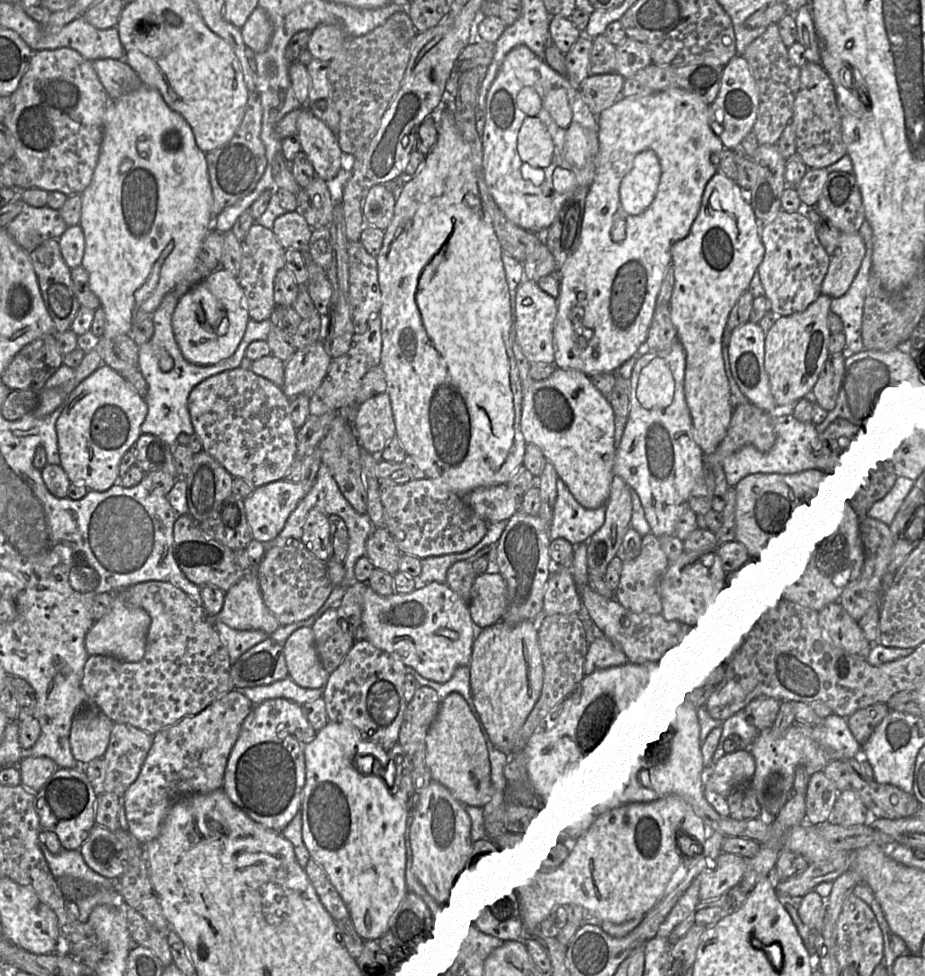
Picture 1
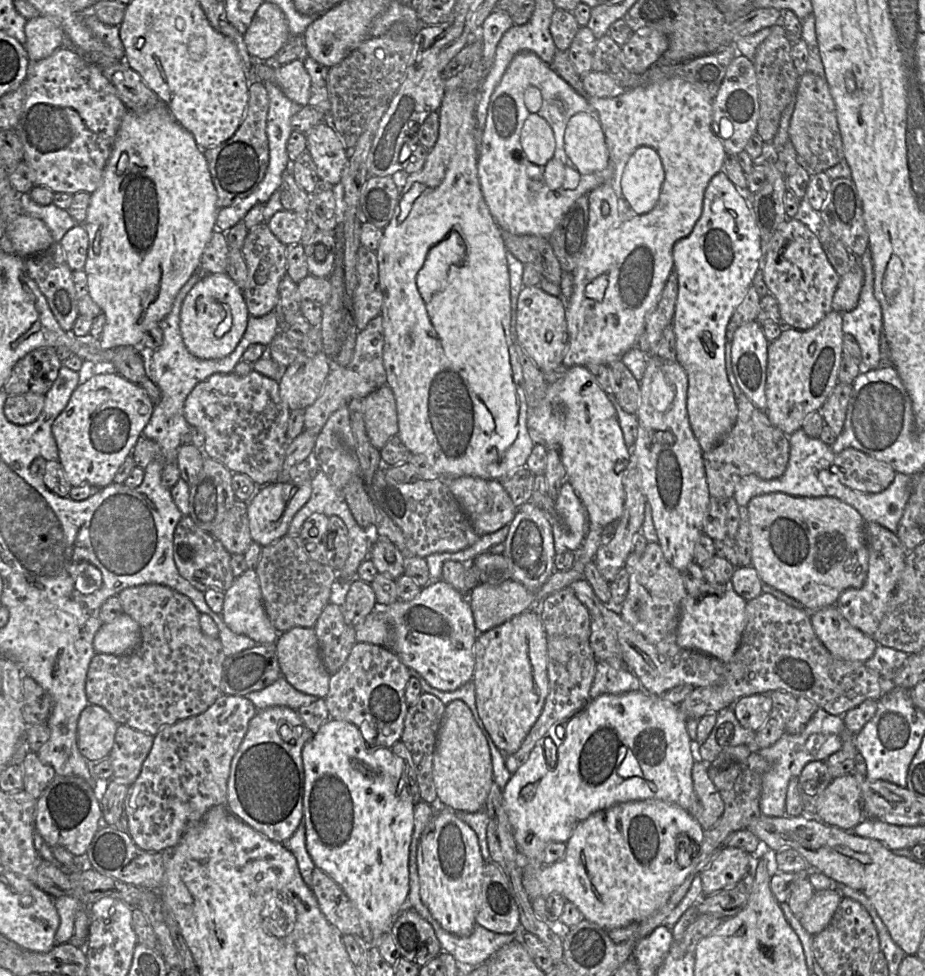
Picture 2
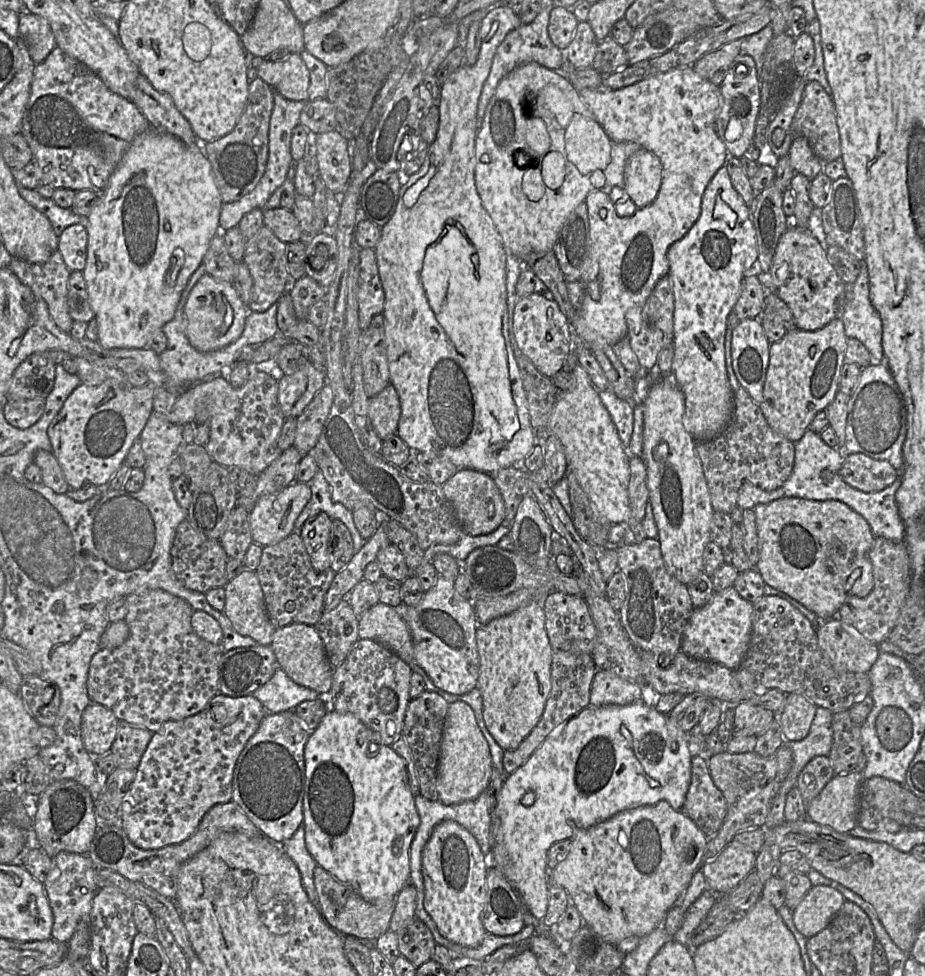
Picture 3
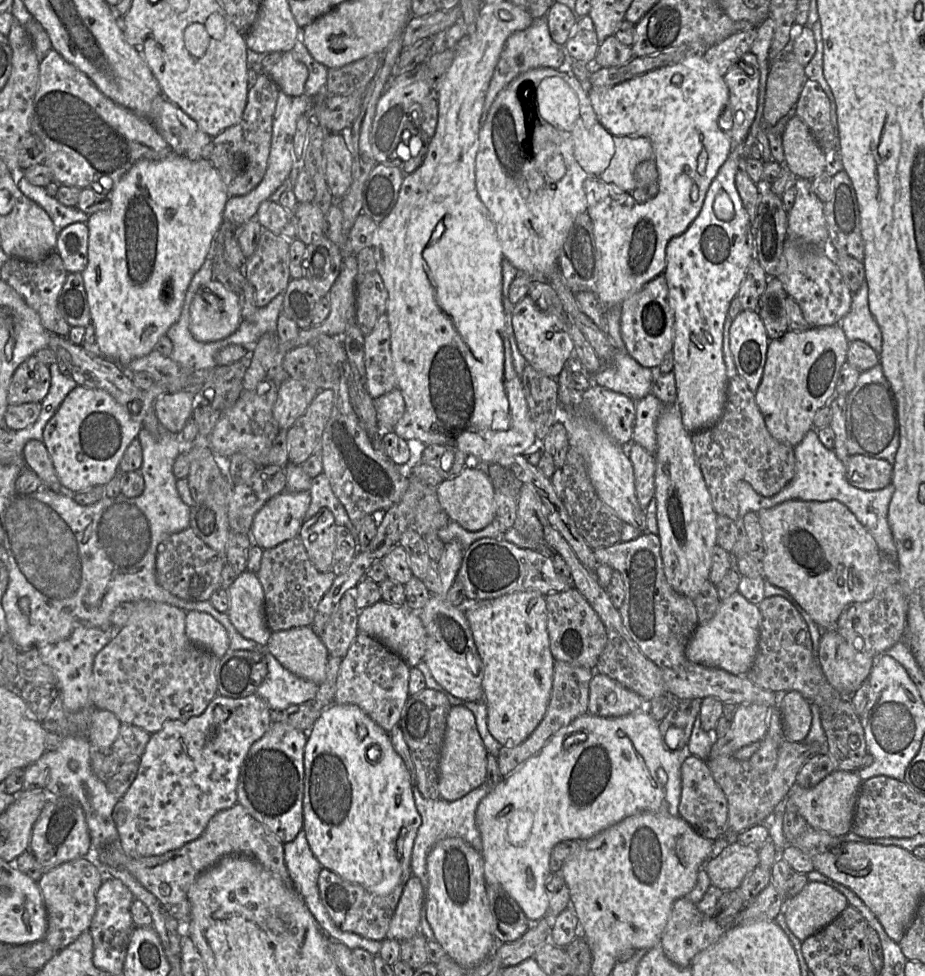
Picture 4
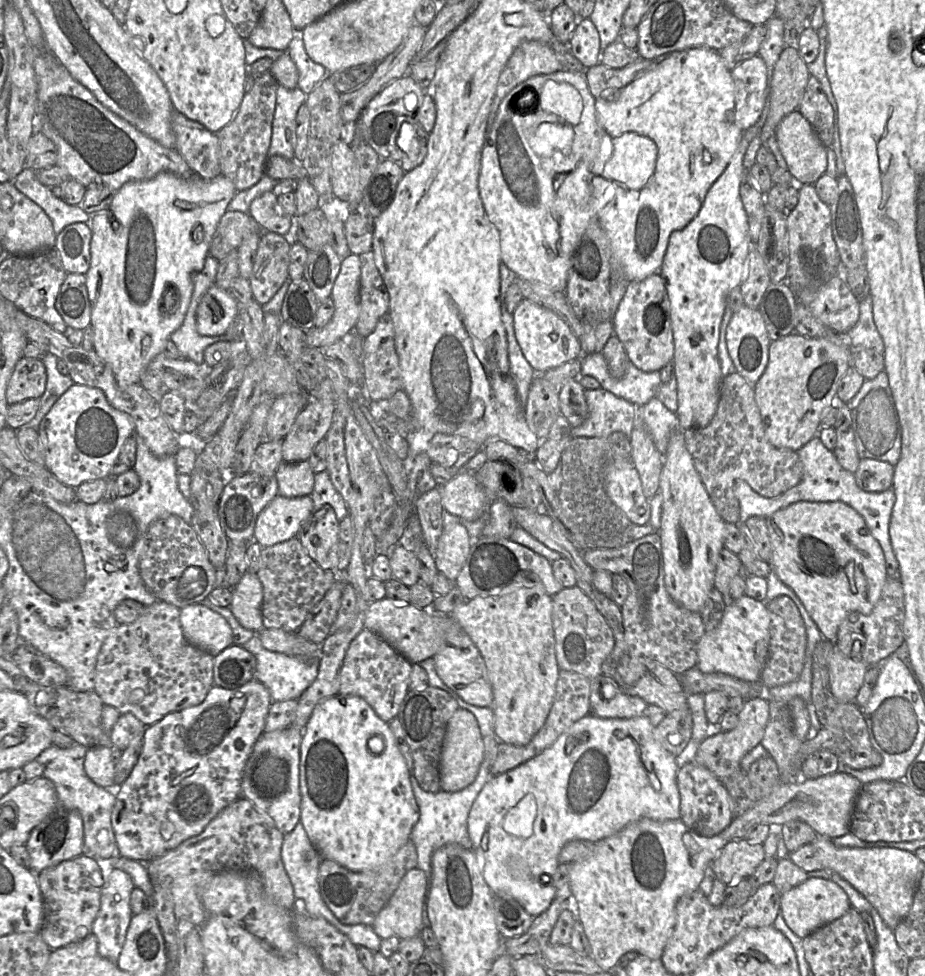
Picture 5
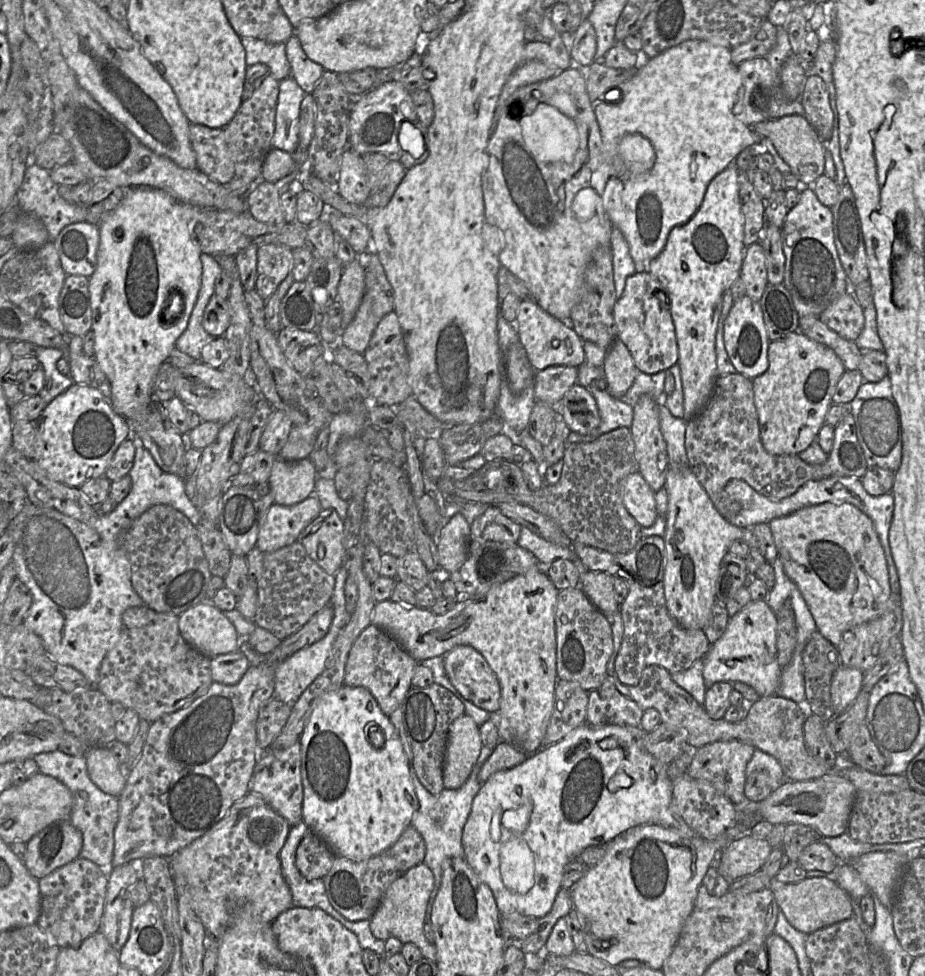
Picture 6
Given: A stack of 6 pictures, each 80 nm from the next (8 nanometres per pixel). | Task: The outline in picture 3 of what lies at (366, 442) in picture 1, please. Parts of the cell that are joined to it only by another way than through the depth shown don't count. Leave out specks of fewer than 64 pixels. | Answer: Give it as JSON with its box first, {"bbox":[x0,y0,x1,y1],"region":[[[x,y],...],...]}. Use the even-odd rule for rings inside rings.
{"bbox":[369,384,400,441],"region":[[[392,384],[369,399],[369,417],[373,429],[382,441],[397,433],[400,415],[399,395]]]}

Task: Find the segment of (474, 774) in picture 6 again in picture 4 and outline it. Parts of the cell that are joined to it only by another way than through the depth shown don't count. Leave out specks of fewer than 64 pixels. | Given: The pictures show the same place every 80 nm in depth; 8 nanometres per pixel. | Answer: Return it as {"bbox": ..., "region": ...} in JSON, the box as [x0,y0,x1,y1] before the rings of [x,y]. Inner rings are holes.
{"bbox":[411,781,492,940],"region":[[[486,781],[477,787],[476,789],[469,792],[464,797],[455,801],[445,801],[442,798],[438,799],[427,799],[419,791],[416,785],[413,785],[413,796],[415,806],[421,815],[422,823],[418,828],[417,835],[414,841],[412,857],[411,857],[411,870],[412,874],[419,878],[423,886],[424,900],[420,911],[420,933],[425,936],[428,940],[436,939],[433,930],[428,923],[426,916],[426,904],[428,900],[428,888],[429,878],[426,866],[426,858],[432,847],[442,839],[445,838],[461,838],[468,845],[473,847],[477,852],[481,854],[483,844],[480,832],[476,825],[475,814],[480,801],[492,790],[489,789],[489,785]]]}

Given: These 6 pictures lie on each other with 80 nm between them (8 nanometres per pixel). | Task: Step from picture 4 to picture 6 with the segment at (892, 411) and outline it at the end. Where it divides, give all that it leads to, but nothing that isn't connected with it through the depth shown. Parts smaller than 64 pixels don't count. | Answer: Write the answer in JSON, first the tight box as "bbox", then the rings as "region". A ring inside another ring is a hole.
{"bbox":[849,375,902,472],"region":[[[887,375],[879,382],[864,381],[849,406],[855,420],[858,441],[868,465],[896,472],[902,461],[902,426],[890,377]]]}

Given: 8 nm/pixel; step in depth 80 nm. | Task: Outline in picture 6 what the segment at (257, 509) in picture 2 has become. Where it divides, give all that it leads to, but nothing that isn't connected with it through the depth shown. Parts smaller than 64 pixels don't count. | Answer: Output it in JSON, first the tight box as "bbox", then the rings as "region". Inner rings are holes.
{"bbox":[256,490,322,553],"region":[[[314,490],[305,500],[292,506],[273,503],[259,529],[256,547],[269,553],[293,544],[322,510]]]}

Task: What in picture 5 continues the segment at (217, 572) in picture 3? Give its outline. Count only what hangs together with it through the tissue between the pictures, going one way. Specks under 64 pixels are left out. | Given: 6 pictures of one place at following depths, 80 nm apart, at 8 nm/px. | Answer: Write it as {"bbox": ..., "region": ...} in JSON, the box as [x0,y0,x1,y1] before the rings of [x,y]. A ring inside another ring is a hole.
{"bbox":[138,515,216,609],"region":[[[177,515],[162,516],[149,525],[146,545],[140,556],[138,567],[147,589],[159,601],[169,603],[179,609],[202,602],[209,598],[211,591],[214,589],[216,568],[209,561],[206,549],[192,525]]]}

